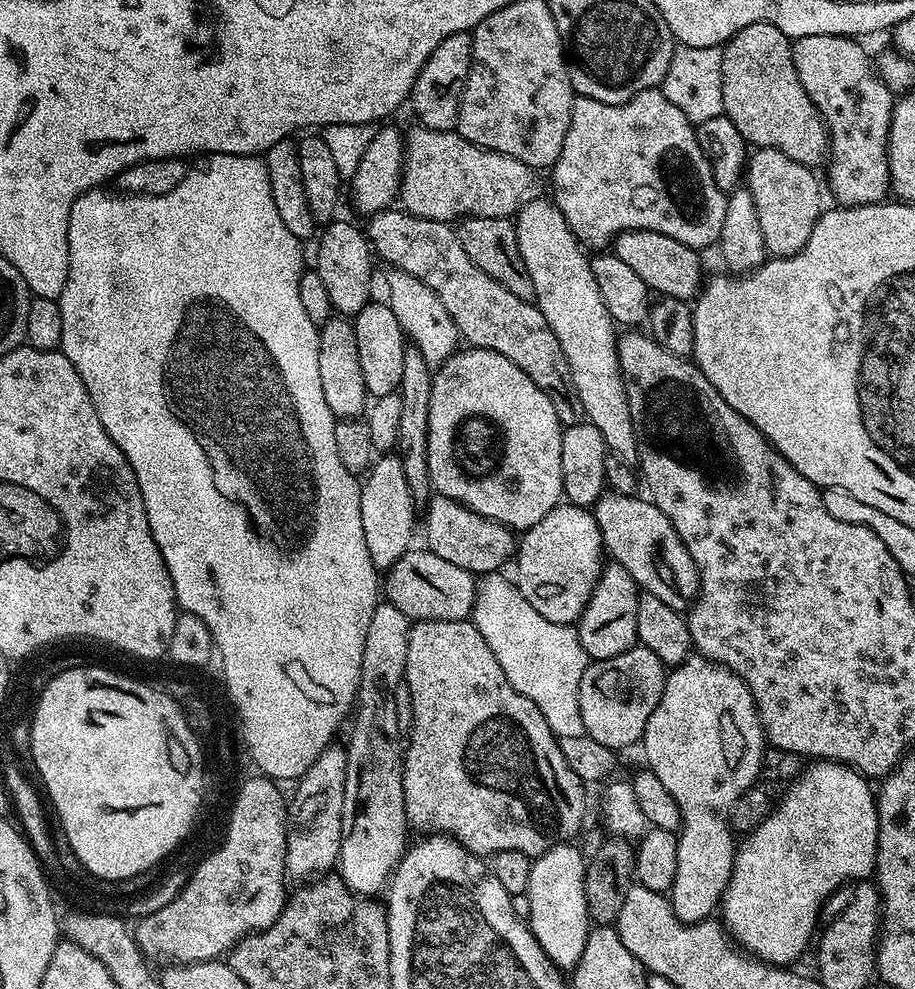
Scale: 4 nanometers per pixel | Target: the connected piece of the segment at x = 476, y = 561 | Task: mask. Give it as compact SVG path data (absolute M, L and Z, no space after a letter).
M439 494L433 495L426 507L428 513L422 516L422 532L424 528L428 551L438 554L438 558L446 558L446 562L454 562L454 566L473 574L499 573L503 569L500 567L513 559L518 547L513 529Z

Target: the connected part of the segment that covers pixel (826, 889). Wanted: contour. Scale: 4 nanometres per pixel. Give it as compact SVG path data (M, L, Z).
M817 760L809 765L789 783L793 784L777 804L775 801L768 817L739 841L732 877L728 879L722 897L722 923L727 935L749 956L755 956L765 964L795 965L792 963L807 948L809 951L817 935L816 919L820 916L820 907L843 884L867 881L876 871L880 816L876 813L874 788L868 785L871 783L849 764Z

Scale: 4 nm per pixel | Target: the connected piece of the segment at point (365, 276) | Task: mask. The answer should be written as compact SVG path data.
M336 218L319 233L320 249L316 252L314 270L330 294L333 313L345 318L355 318L373 299L372 296L372 260L374 249L365 229L348 220Z

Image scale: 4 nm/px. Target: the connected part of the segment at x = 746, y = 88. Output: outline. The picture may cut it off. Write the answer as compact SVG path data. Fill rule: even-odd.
M773 24L746 26L723 45L724 115L738 126L738 134L749 145L782 150L786 158L816 170L830 156L828 128L798 78L792 46L793 41Z

